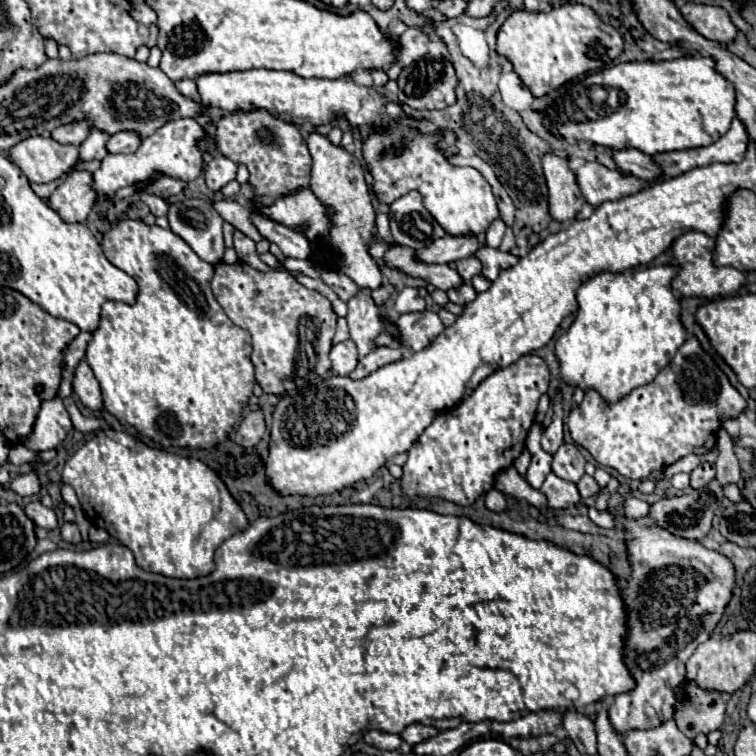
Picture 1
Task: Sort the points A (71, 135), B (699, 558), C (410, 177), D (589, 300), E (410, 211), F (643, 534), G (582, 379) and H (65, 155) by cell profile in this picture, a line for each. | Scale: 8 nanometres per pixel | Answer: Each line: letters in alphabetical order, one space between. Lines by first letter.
A
B F
C
D G
E
H

